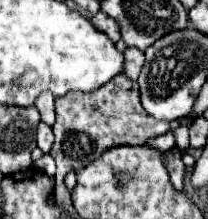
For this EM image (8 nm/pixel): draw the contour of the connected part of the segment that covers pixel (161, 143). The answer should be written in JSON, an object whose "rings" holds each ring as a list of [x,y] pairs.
{"rings":[[[166,132],[166,134],[162,134],[162,136],[154,138],[154,140],[150,140],[150,144],[148,144],[148,146],[152,146],[152,148],[158,148],[158,150],[166,152],[166,150],[170,150],[170,148],[174,148],[174,146],[176,146],[176,142],[174,142],[174,134],[172,134],[172,132]]]}

